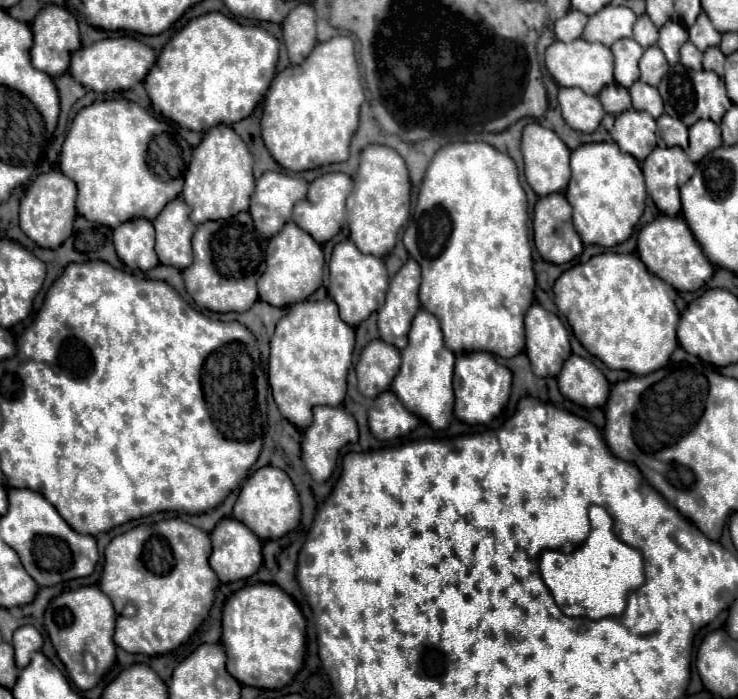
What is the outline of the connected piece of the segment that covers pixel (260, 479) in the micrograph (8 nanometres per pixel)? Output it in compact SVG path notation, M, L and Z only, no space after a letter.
M263 466L255 474L251 474L243 484L233 508L233 516L243 524L247 524L261 540L277 540L297 526L301 516L299 496L293 488L293 482L283 470L273 466Z

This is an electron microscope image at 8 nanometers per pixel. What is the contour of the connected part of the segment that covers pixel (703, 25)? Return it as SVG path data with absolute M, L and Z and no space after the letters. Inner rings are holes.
M701 12L699 18L697 18L697 22L689 28L689 40L691 40L701 52L705 52L707 48L719 44L721 34L713 28L711 20L707 18L707 14Z

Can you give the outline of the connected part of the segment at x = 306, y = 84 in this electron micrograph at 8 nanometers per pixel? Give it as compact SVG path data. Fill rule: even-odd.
M335 36L317 44L303 64L287 66L275 76L263 102L263 142L271 156L293 172L345 162L363 100L355 44L349 36Z

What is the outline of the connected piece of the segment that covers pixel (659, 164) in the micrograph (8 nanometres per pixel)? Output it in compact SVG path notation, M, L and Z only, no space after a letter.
M679 146L655 148L643 162L647 192L667 216L681 214L679 188L693 176L695 164Z

